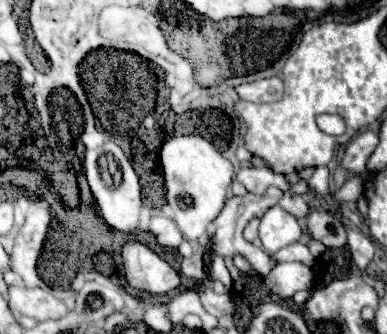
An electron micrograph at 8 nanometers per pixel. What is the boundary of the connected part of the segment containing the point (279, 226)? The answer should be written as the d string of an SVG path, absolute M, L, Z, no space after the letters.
M275 205L261 217L259 237L263 247L273 255L279 249L299 241L303 237L303 231L299 227L299 221L291 213Z

